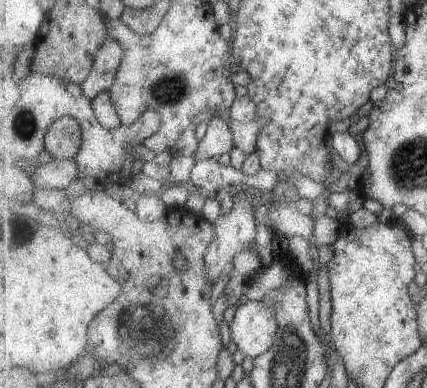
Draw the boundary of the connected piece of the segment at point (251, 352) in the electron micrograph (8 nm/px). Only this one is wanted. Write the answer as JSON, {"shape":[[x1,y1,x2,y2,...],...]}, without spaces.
{"shape":[[262,301,242,303,231,327,233,341,253,360,272,350,280,329,276,311]]}

